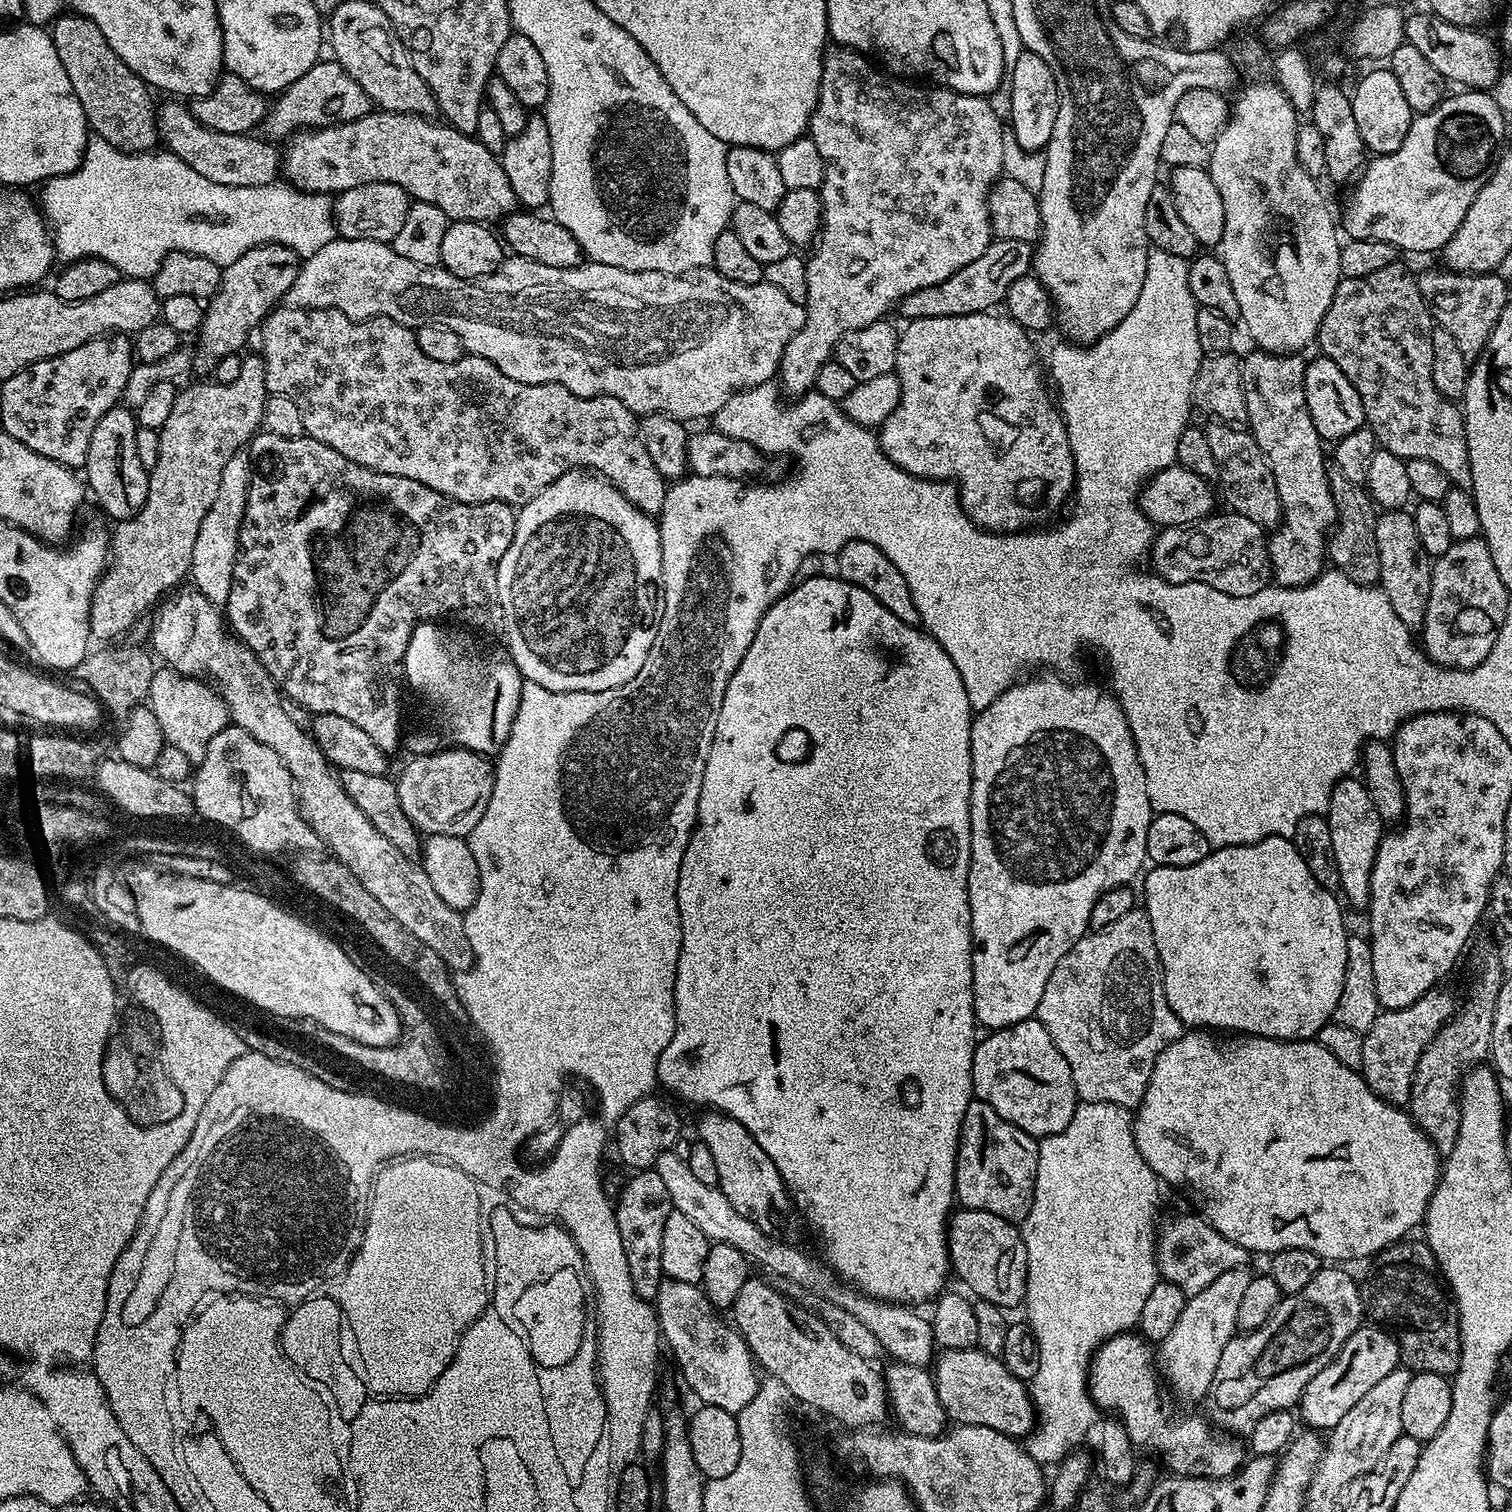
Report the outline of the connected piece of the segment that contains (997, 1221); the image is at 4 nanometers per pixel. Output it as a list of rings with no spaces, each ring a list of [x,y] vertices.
[[[961,1207],[953,1211],[950,1217],[950,1268],[976,1300],[985,1300],[1005,1310],[1019,1309],[1024,1303],[1028,1282],[1024,1233],[1011,1220],[977,1208]]]

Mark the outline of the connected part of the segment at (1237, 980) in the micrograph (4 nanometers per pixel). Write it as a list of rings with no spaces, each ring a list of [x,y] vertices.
[[[1267,836],[1265,840],[1253,844],[1217,848],[1185,868],[1152,866],[1143,873],[1143,880],[1142,910],[1150,918],[1150,930],[1154,930],[1154,946],[1160,959],[1166,1002],[1172,1013],[1180,1019],[1181,1025],[1192,1030],[1225,1028],[1232,1032],[1228,1034],[1261,1036],[1271,1040],[1311,1040],[1319,1037],[1322,1026],[1332,1020],[1338,998],[1342,998],[1342,986],[1346,978],[1346,942],[1350,932],[1344,929],[1344,912],[1340,909],[1341,901],[1337,893],[1328,892],[1318,886],[1318,882],[1314,882],[1314,874],[1310,874],[1306,862],[1302,862],[1302,854],[1298,854],[1296,845],[1289,837]]]

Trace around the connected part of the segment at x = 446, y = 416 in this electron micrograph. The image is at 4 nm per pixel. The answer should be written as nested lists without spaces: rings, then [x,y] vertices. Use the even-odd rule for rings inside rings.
[[[277,306],[263,320],[258,328],[260,334],[259,355],[264,357],[264,381],[269,393],[273,396],[291,398],[302,414],[302,424],[306,435],[338,450],[350,462],[358,462],[358,466],[366,466],[382,474],[394,474],[402,478],[410,478],[438,494],[448,496],[463,504],[481,504],[503,500],[505,504],[523,506],[529,500],[546,490],[562,474],[573,470],[587,470],[609,480],[634,507],[641,508],[649,514],[659,513],[666,481],[658,474],[654,462],[650,462],[650,454],[640,437],[640,422],[637,413],[631,412],[618,398],[613,396],[579,396],[561,384],[527,384],[514,382],[514,378],[506,378],[498,366],[486,362],[486,358],[466,354],[458,362],[434,362],[434,358],[426,358],[416,341],[413,329],[404,324],[394,322],[385,316],[376,316],[372,320],[351,320],[346,314],[329,308],[285,308]]]

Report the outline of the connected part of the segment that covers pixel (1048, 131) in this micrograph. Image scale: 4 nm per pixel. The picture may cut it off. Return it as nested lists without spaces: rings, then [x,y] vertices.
[[[1023,51],[1018,54],[1018,62],[1014,62],[1010,66],[1010,84],[1012,80],[1012,93],[1008,96],[1008,104],[1012,107],[1012,128],[1010,124],[1010,132],[1016,135],[1016,144],[1020,148],[1025,148],[1028,152],[1036,152],[1039,150],[1047,149],[1050,138],[1054,134],[1054,122],[1058,118],[1058,106],[1060,105],[1060,91],[1058,90],[1058,82],[1056,81],[1056,75],[1050,70],[1050,66],[1046,62],[1042,62],[1042,58],[1038,54],[1034,54],[1030,51]]]

